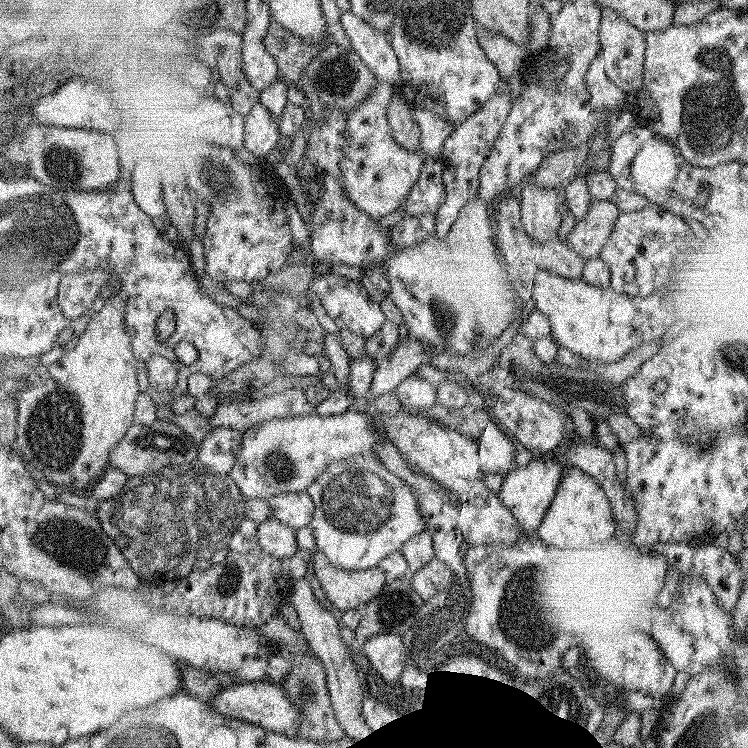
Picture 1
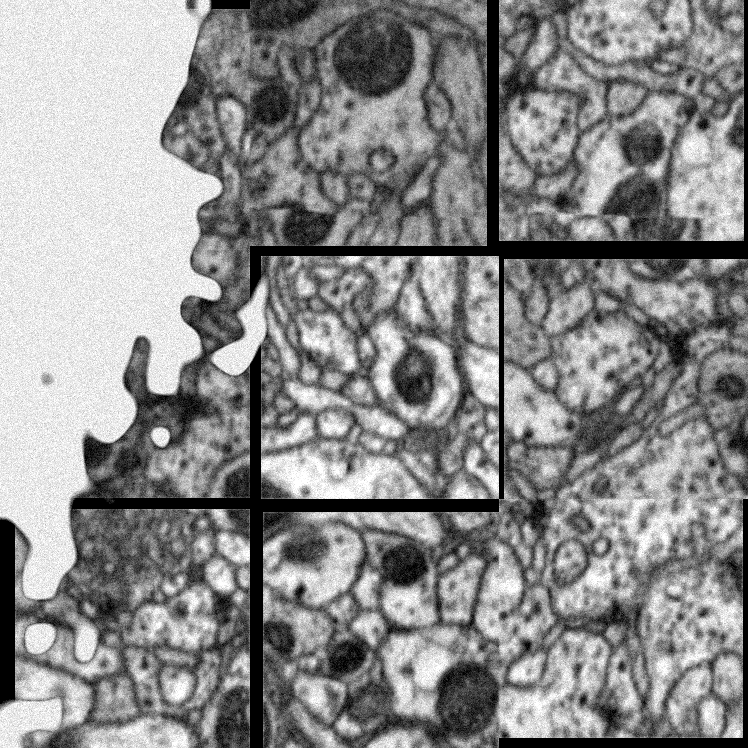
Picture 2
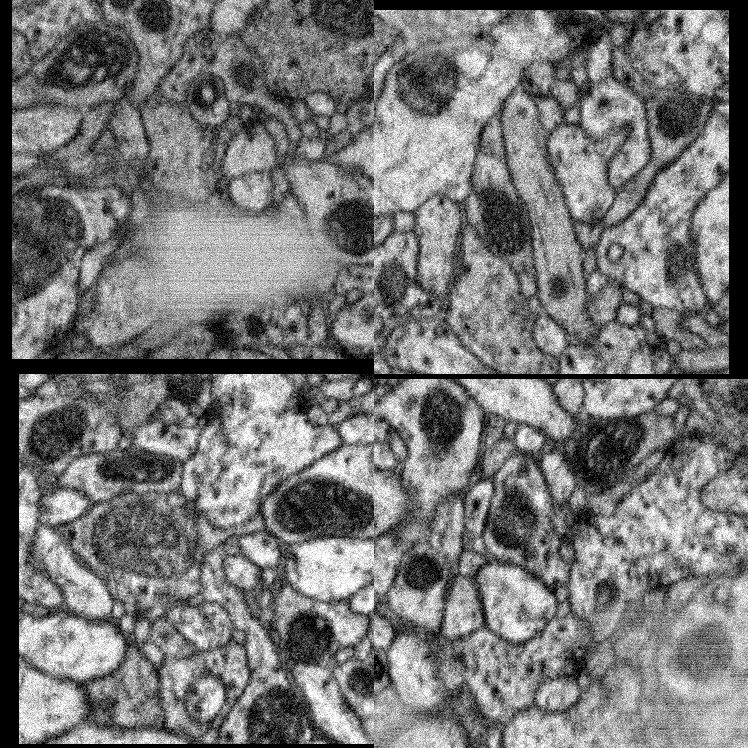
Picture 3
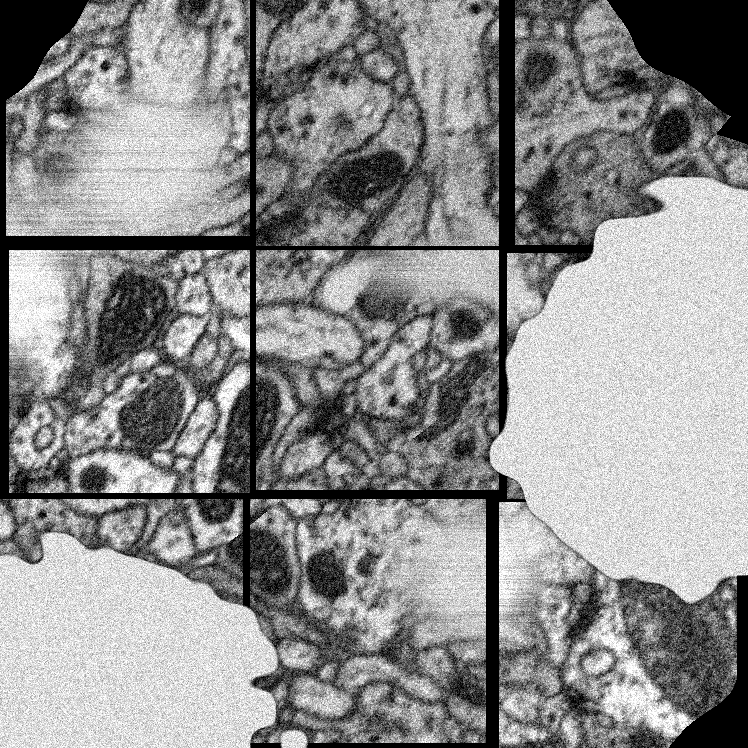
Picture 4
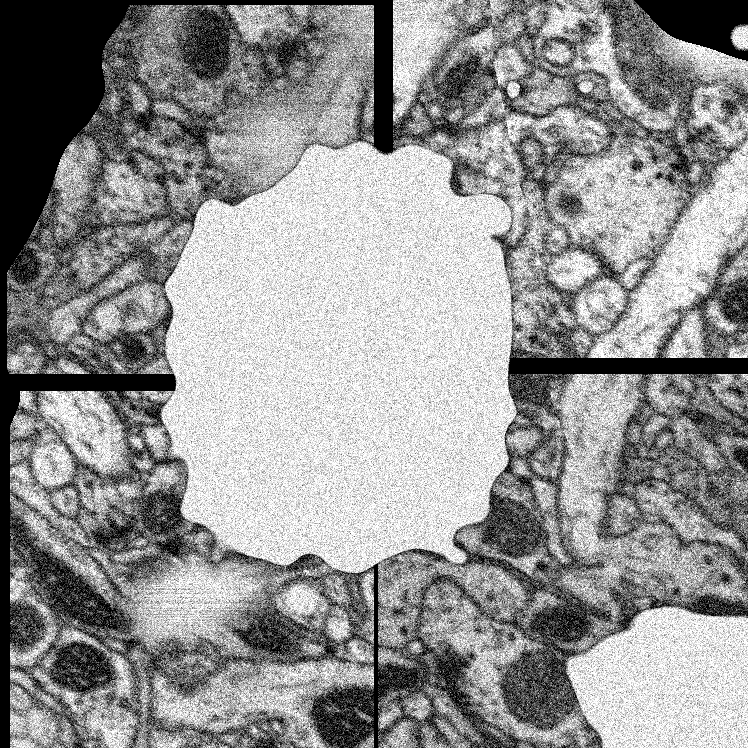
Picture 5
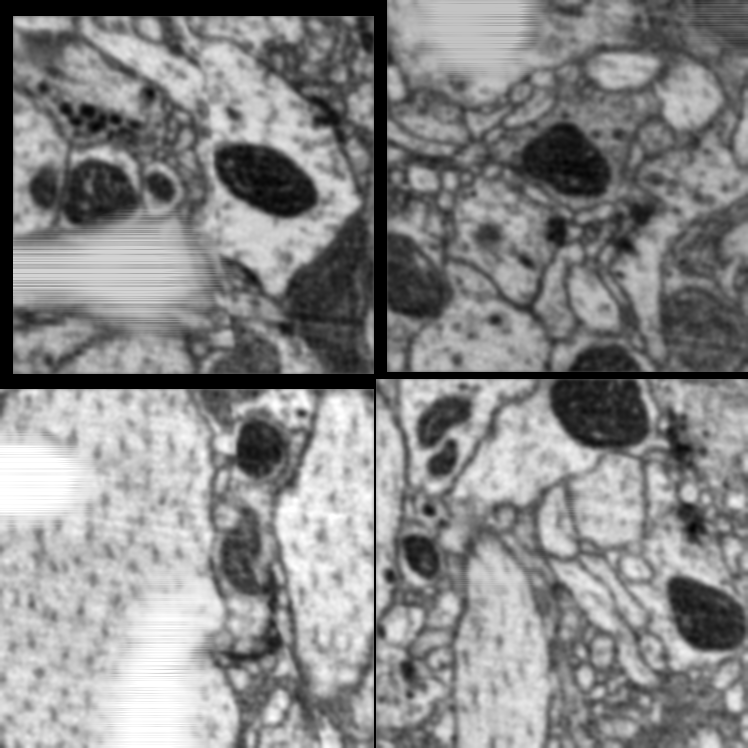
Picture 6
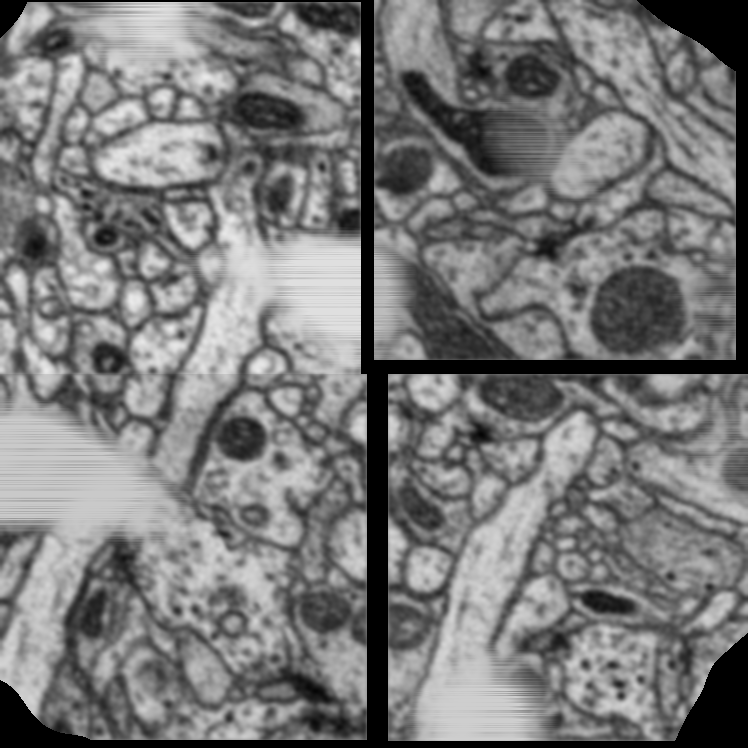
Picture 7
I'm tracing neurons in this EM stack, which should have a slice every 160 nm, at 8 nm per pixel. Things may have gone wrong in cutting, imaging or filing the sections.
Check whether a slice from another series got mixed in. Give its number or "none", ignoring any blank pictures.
6

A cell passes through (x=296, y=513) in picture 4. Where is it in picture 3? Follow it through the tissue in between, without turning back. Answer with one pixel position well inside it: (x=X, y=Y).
(x=370, y=428)

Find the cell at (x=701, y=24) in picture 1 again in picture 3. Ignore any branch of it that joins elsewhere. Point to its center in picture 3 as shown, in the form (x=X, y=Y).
(x=657, y=261)

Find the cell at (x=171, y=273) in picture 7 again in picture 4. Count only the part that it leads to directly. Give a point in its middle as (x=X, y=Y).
(x=171, y=541)

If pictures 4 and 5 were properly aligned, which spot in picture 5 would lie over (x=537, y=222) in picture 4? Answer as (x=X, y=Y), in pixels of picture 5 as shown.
(x=652, y=483)

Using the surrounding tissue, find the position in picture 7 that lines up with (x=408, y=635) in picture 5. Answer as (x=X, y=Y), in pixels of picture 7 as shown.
(x=514, y=244)

